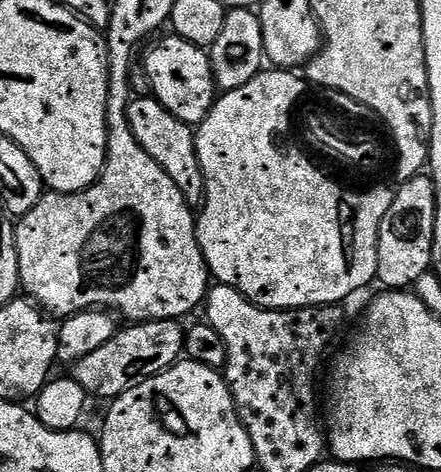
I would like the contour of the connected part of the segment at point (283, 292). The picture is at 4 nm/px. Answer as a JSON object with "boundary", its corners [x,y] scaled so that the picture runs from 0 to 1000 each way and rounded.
{"boundary":[[[599,144],[576,157],[546,186],[528,186],[499,197],[478,225],[478,233],[442,275],[442,311],[447,339],[460,367],[460,432],[447,453],[442,498],[451,511],[456,534],[469,553],[476,587],[499,606],[517,606],[546,627],[556,627],[578,648],[601,657],[687,657],[694,648],[757,648],[778,644],[794,623],[830,610],[855,589],[855,525],[859,523],[859,485],[864,466],[873,466],[873,449],[882,449],[882,432],[891,432],[896,409],[871,398],[780,398],[766,386],[741,377],[726,364],[707,337],[687,324],[664,299],[664,235],[678,210],[692,197],[692,174],[676,165],[669,148]]]}

